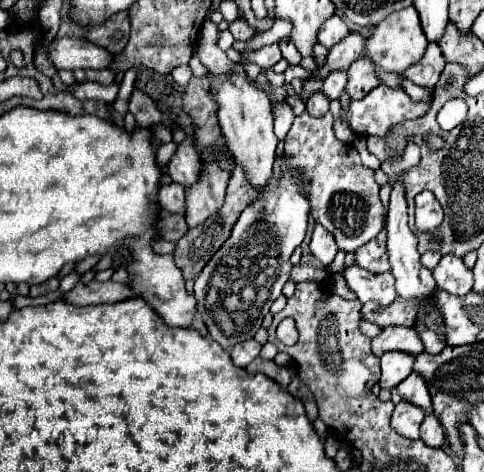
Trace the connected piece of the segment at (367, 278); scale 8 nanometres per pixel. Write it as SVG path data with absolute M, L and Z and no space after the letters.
M346 266L342 272L344 280L348 282L348 286L356 292L358 300L364 304L368 300L374 300L382 306L390 304L396 298L396 290L394 290L394 276L392 272L384 272L384 274L372 274L360 266Z

